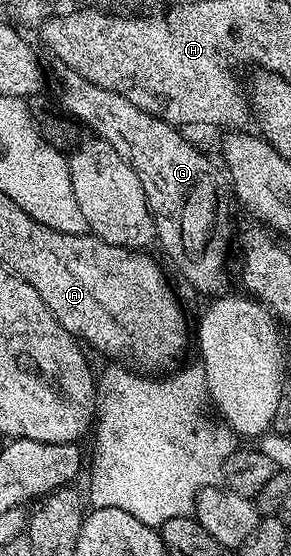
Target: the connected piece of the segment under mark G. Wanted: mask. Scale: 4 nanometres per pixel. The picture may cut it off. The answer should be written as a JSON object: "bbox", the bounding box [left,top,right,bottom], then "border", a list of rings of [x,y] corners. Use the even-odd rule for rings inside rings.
{"bbox":[57,70,235,297],"border":[[[64,70],[63,84],[59,87],[59,95],[57,94],[58,102],[61,104],[64,111],[71,116],[72,119],[78,121],[84,128],[91,130],[92,136],[104,139],[109,145],[113,145],[113,149],[117,149],[117,153],[121,153],[121,157],[125,162],[133,168],[141,177],[141,189],[145,189],[145,197],[147,204],[151,210],[151,216],[155,222],[155,238],[158,246],[163,246],[163,251],[169,258],[175,262],[175,267],[181,274],[187,278],[187,283],[191,287],[196,287],[203,295],[208,297],[219,297],[228,289],[227,287],[227,271],[223,266],[227,263],[227,254],[231,251],[231,234],[235,231],[235,223],[231,220],[231,203],[233,207],[233,192],[228,179],[228,176],[221,170],[220,164],[210,159],[207,155],[202,155],[189,140],[186,139],[184,132],[178,127],[171,127],[165,121],[161,121],[157,117],[153,117],[149,113],[145,113],[145,109],[137,109],[137,105],[125,101],[125,97],[121,97],[121,93],[109,93],[109,89],[101,89],[101,85],[93,85],[89,81],[85,81],[85,77],[81,77],[76,71]]]}

